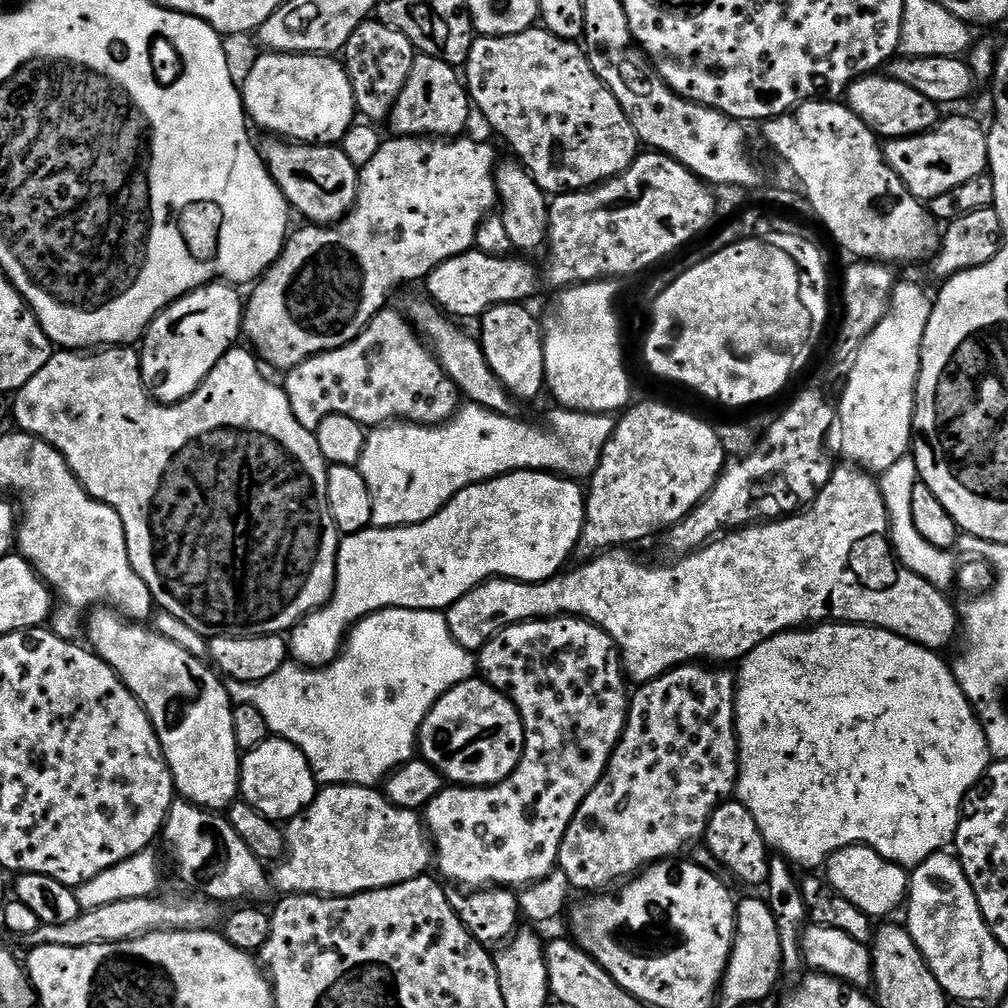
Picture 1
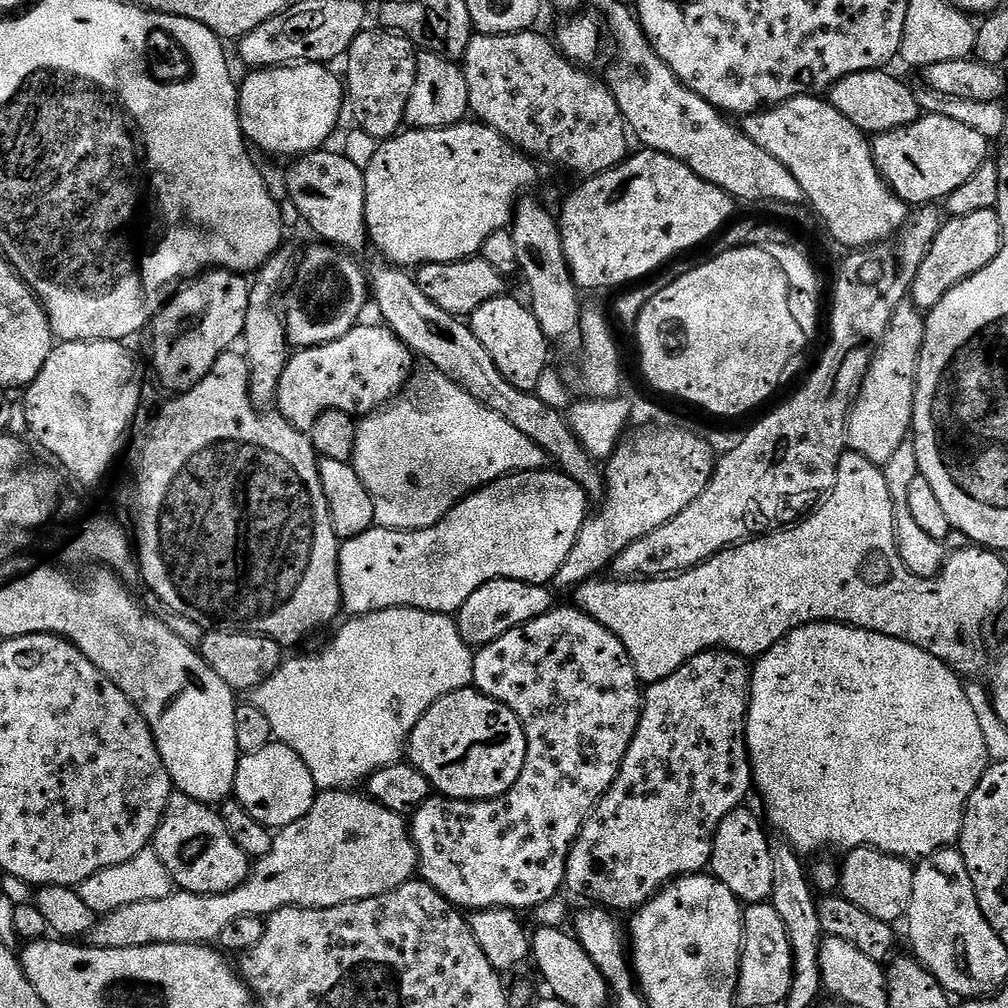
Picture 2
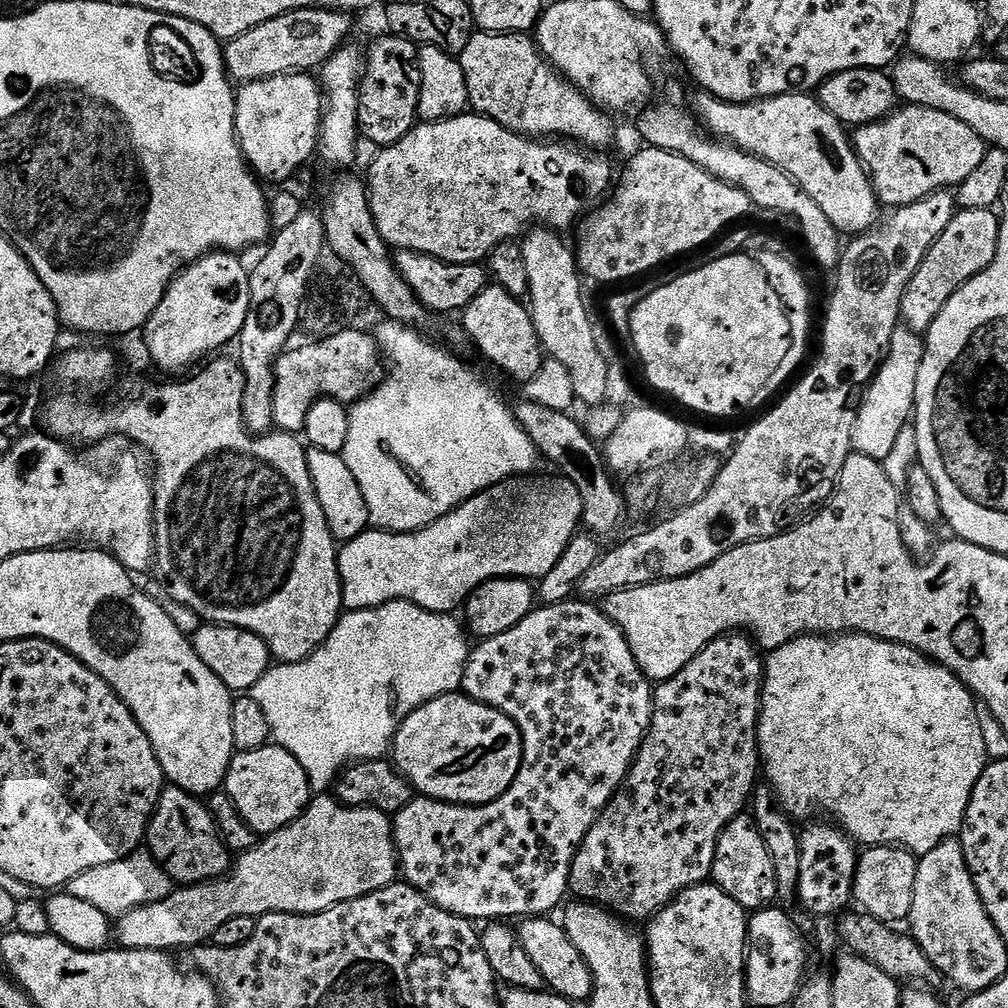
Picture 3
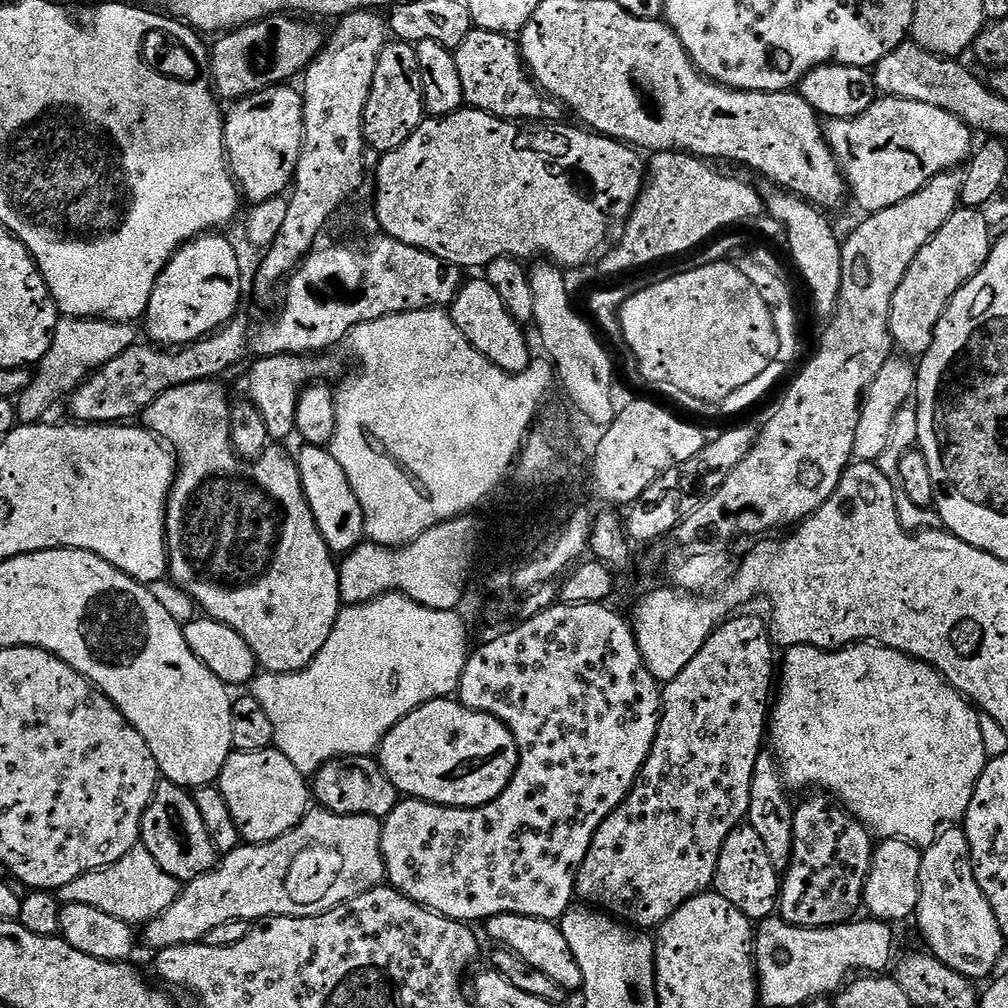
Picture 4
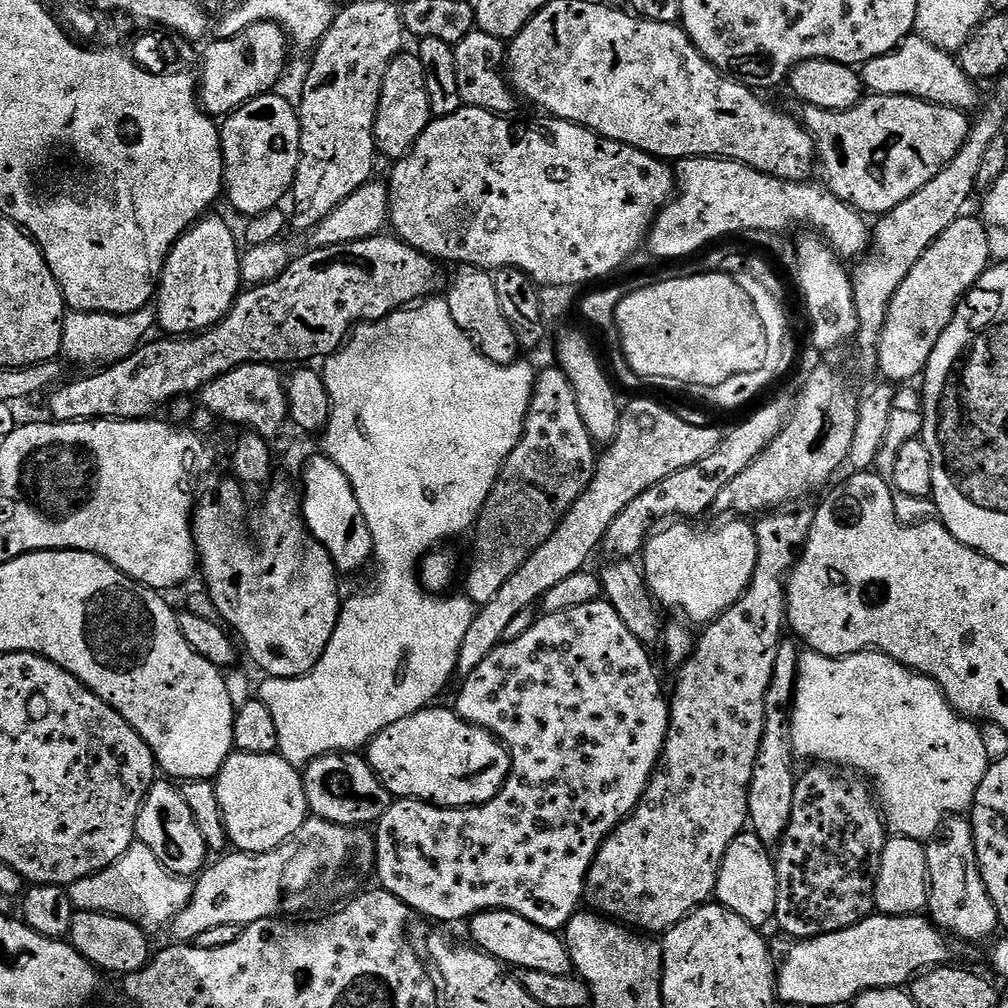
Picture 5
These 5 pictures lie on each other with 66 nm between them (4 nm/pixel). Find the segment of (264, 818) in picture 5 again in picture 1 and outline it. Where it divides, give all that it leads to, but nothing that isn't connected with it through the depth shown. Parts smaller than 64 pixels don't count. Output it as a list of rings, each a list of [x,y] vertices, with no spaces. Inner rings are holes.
[[[270,738],[262,746],[243,753],[240,762],[240,796],[258,814],[273,822],[287,822],[301,816],[314,802],[318,791],[316,773],[298,746],[279,738]]]

